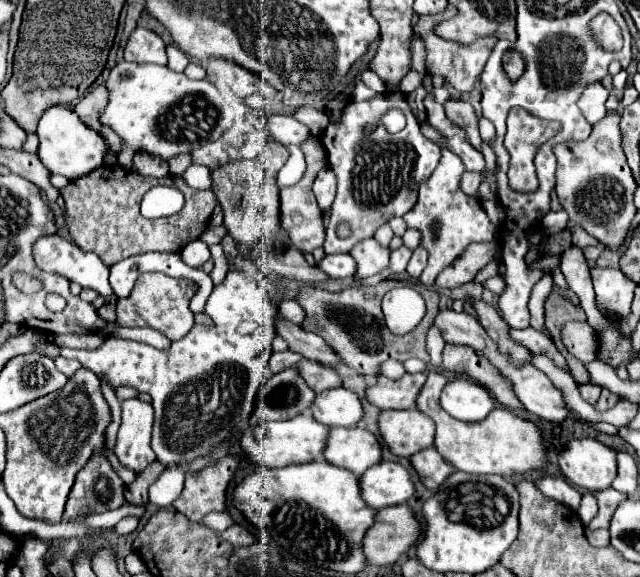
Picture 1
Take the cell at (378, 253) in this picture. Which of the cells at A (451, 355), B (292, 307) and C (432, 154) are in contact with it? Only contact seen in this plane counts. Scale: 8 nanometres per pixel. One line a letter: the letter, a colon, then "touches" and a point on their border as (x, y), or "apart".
A: apart
B: apart
C: touches (360, 241)

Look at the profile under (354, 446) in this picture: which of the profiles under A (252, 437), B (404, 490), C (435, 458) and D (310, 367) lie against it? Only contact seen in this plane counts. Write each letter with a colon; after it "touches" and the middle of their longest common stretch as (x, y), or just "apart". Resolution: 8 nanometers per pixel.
A: touches (326, 442)
B: touches (370, 467)
C: apart
D: apart

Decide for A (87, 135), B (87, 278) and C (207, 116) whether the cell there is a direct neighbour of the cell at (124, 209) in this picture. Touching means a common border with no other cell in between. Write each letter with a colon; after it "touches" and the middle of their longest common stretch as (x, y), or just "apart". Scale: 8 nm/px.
A: touches (86, 174)
B: touches (90, 251)
C: touches (124, 168)

